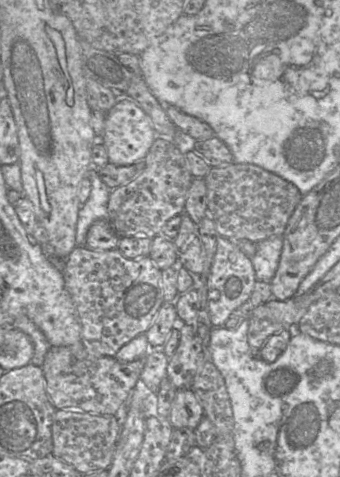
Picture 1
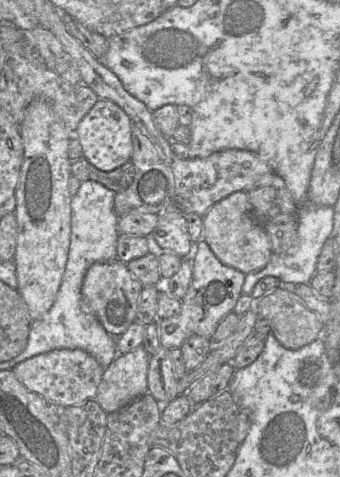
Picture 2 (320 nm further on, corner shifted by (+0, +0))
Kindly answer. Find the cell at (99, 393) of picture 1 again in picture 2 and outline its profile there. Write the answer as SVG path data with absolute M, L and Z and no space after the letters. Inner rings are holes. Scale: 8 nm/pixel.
M60 349L29 358L12 371L27 390L65 408L95 399L105 368L84 350Z

